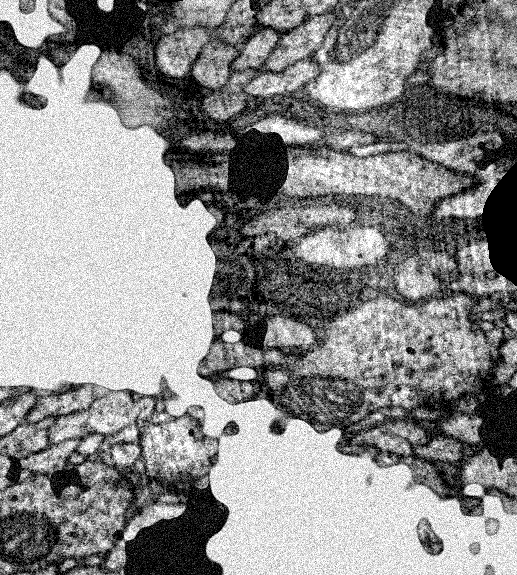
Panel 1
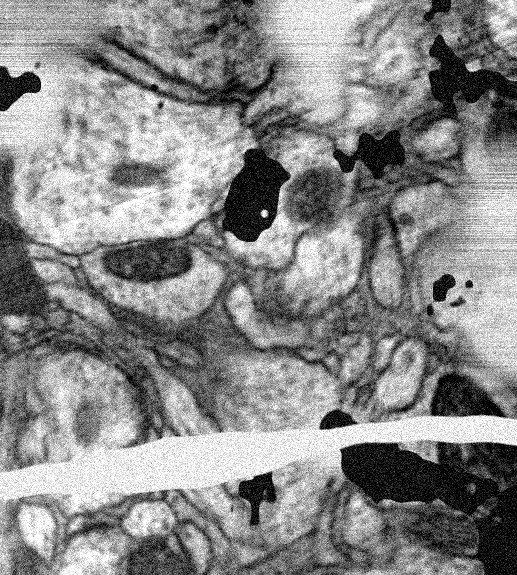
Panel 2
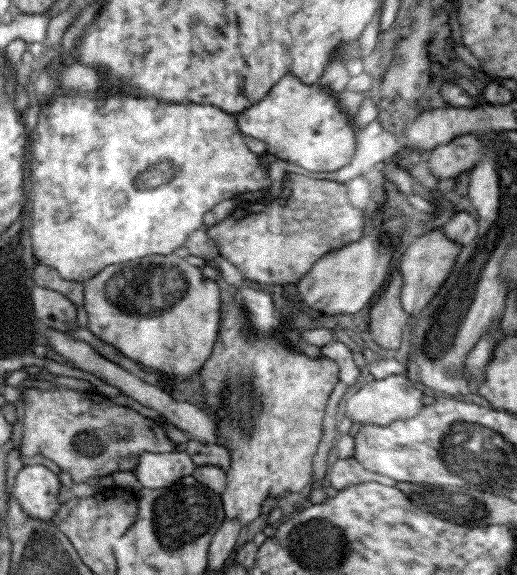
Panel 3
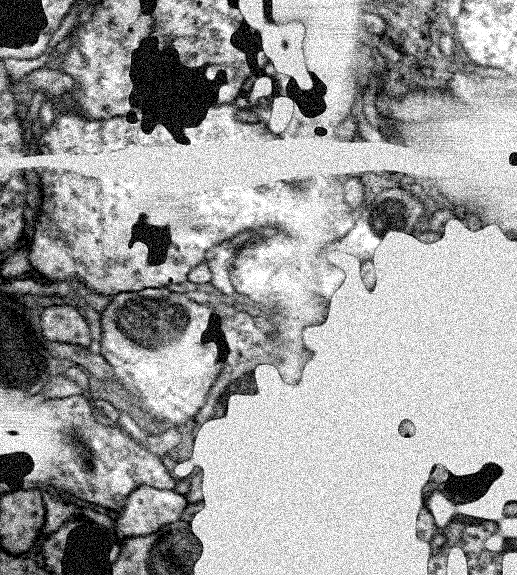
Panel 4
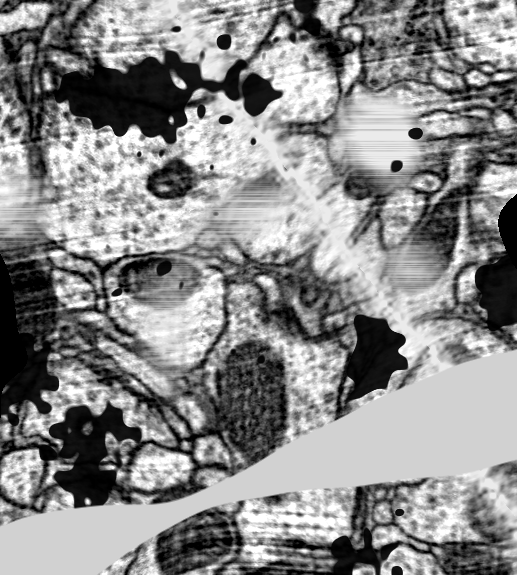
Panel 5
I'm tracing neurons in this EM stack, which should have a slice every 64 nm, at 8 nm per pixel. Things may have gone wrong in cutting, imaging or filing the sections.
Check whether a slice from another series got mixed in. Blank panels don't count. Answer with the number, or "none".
1

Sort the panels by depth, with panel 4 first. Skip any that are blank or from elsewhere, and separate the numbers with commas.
4, 5, 3, 2

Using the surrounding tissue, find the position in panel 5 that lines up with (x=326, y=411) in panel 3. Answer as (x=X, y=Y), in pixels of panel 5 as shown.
(x=338, y=405)

